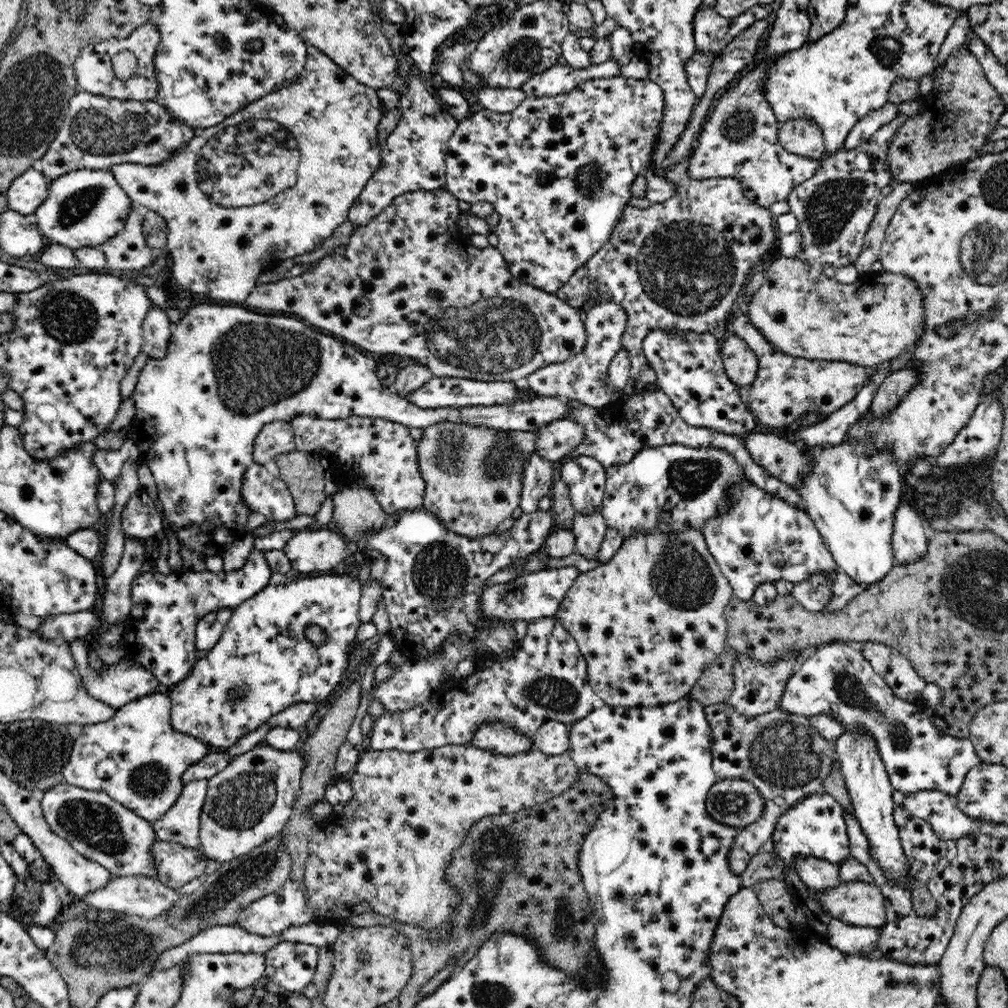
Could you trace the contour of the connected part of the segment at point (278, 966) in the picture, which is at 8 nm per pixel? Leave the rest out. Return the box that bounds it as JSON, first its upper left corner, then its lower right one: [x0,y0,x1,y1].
[265,941,319,993]

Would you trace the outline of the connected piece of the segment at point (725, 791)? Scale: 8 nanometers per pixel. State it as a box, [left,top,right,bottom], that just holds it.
[705,778,763,829]

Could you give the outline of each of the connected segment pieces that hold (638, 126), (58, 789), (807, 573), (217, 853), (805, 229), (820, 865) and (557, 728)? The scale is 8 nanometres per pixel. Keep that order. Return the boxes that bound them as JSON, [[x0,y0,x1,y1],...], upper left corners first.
[[445,75,665,293],[41,783,157,877],[702,480,838,601],[199,744,305,863],[787,115,905,266],[792,856,842,892],[533,721,569,756]]

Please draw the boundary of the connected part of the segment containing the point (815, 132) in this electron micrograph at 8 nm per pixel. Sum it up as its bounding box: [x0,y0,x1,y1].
[778,117,826,160]

